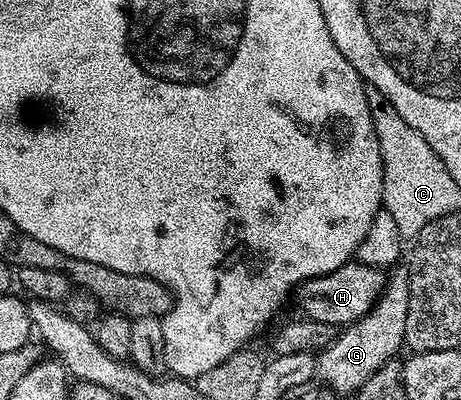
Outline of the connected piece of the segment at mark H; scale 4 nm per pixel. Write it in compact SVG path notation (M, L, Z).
M350 261L342 268L317 278L301 282L298 287L303 317L310 321L322 321L337 328L351 324L372 311L372 306L380 299L384 290L386 274L383 269L368 266L364 262Z

